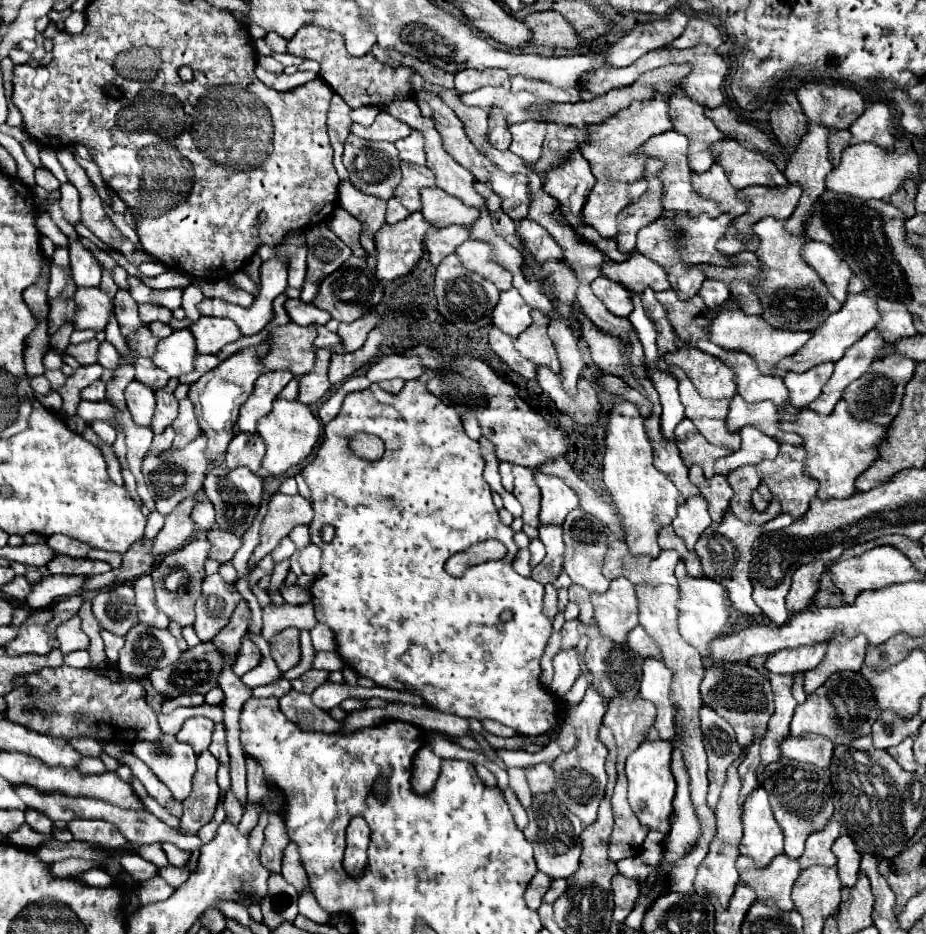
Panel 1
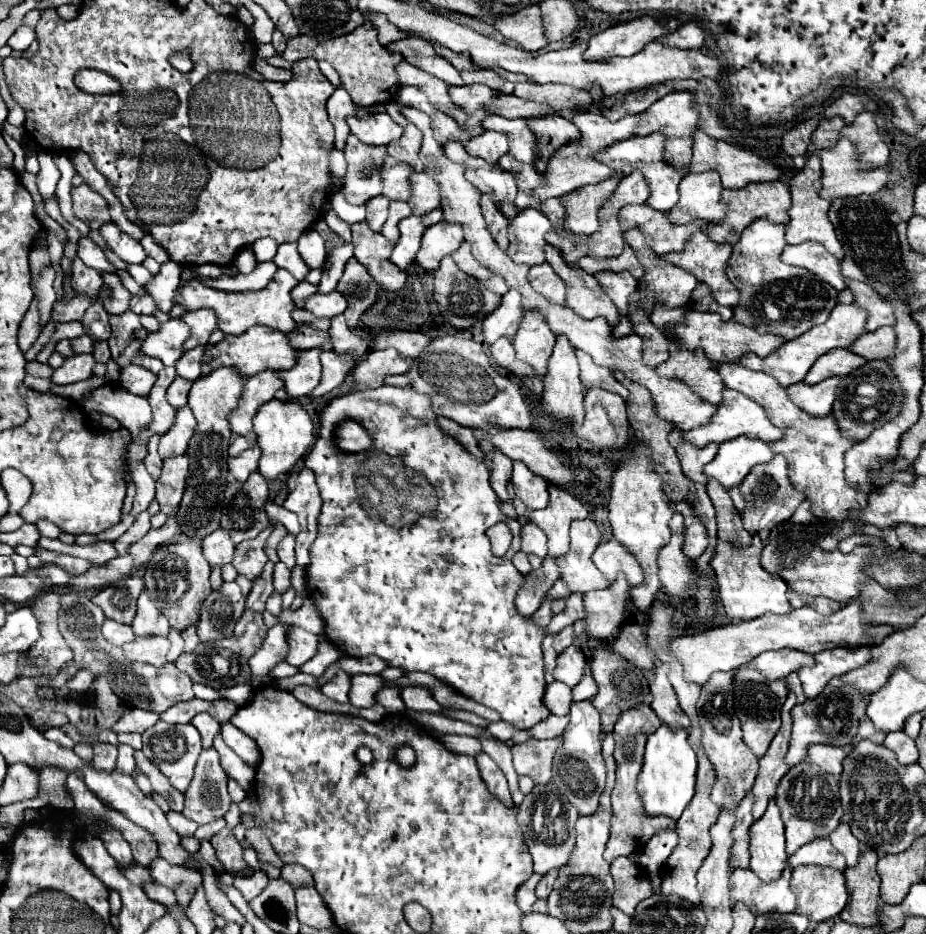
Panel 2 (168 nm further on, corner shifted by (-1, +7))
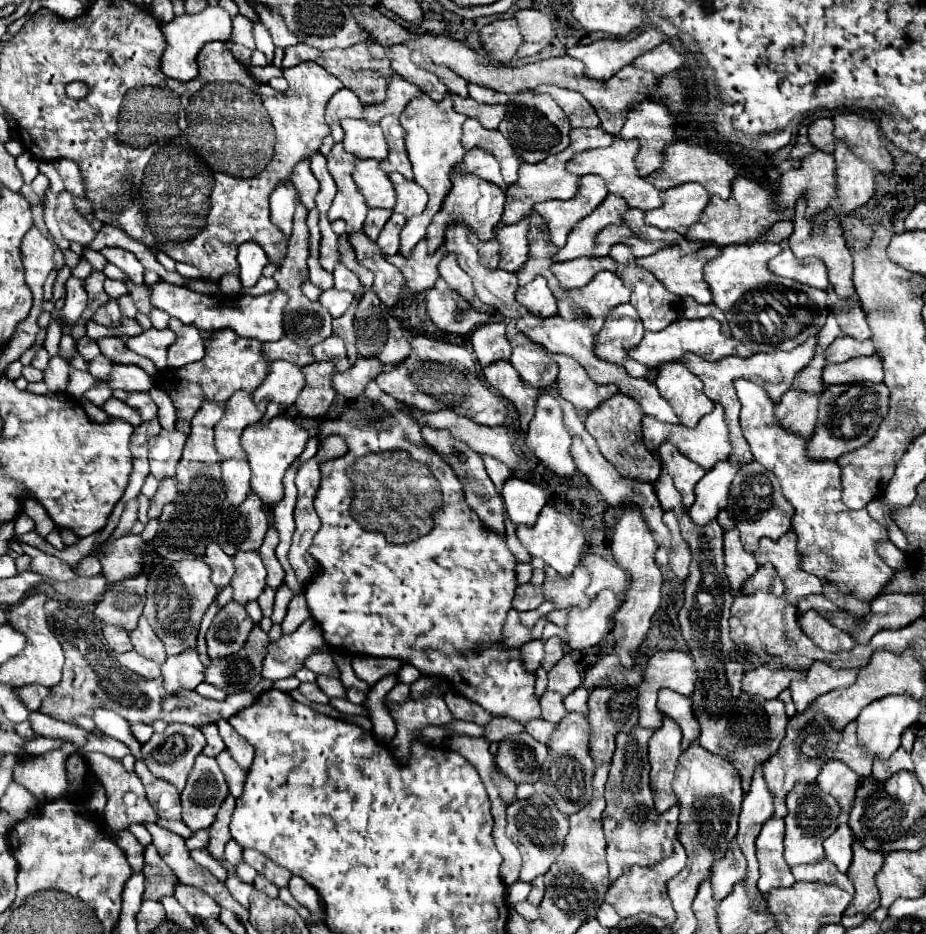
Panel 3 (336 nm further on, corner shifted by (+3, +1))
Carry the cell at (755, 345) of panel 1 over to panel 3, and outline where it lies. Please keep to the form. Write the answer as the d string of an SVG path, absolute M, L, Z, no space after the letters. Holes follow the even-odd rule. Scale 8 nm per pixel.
M707 317L707 319L677 319L673 321L669 327L665 327L663 331L645 331L645 337L643 341L633 349L633 359L637 359L639 363L645 363L647 367L659 367L661 363L665 361L677 361L681 359L685 353L695 353L695 355L701 355L709 361L717 361L717 359L723 359L723 357L729 357L729 355L737 355L737 357L751 357L753 353L745 347L745 343L741 343L739 339L735 337L725 337L721 331L719 331L719 323L717 319L713 317Z

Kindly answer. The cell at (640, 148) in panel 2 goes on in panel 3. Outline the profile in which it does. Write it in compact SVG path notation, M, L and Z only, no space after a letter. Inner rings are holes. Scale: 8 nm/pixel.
M615 137L615 143L605 147L605 149L593 149L593 151L583 151L577 153L571 161L569 161L569 171L577 173L577 175L601 175L605 179L605 187L609 187L609 193L615 195L625 195L625 199L629 199L629 207L633 209L641 209L641 211L651 211L663 205L661 199L661 191L657 187L653 187L645 177L639 175L635 159L639 153L639 141L625 141Z

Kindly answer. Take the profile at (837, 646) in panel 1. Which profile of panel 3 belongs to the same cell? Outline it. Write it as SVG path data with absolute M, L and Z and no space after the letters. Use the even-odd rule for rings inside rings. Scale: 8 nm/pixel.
M823 661L813 663L809 667L805 679L793 681L789 685L797 711L803 713L809 703L813 703L817 697L821 697L837 687L849 687L857 679L857 673L859 673L859 669L835 669Z

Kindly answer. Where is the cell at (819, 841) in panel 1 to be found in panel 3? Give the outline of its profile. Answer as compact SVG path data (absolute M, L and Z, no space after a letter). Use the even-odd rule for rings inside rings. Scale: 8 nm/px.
M823 859L817 863L807 863L807 865L795 865L791 867L791 873L797 881L823 881L823 883L837 883L841 889L853 893L853 885L847 875L837 871L837 867Z

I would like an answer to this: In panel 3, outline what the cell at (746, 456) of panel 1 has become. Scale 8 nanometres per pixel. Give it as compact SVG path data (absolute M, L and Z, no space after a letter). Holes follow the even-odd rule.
M719 461L711 471L703 475L703 479L695 485L695 503L689 507L689 515L697 525L705 525L717 517L717 513L729 501L729 487L735 475L741 471L745 463Z

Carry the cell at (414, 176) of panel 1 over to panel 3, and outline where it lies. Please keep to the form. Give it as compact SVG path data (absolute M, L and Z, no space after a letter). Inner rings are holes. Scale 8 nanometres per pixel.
M361 159L357 161L357 167L353 171L353 179L361 193L365 195L365 201L369 207L383 207L393 209L395 207L395 189L389 181L389 175L381 171L379 163L375 159Z

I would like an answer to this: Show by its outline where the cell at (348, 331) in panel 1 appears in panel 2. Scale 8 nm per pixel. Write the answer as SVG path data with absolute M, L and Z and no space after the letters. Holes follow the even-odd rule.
M337 315L331 319L331 327L329 327L329 337L333 341L333 351L335 353L349 353L353 357L361 357L363 353L367 353L367 345L361 339L361 335L357 331L351 331L345 325L343 315Z

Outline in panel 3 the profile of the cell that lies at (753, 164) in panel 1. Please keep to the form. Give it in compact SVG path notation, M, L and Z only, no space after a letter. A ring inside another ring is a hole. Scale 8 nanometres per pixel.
M675 141L673 145L669 145L669 151L665 151L665 167L661 167L661 171L655 171L647 179L649 179L649 183L653 183L661 191L665 191L669 187L675 187L675 185L689 183L689 181L697 181L711 195L717 195L721 199L729 199L729 195L731 195L731 183L733 183L735 177L737 177L735 167L721 153L705 149L705 147L697 145L697 143Z

